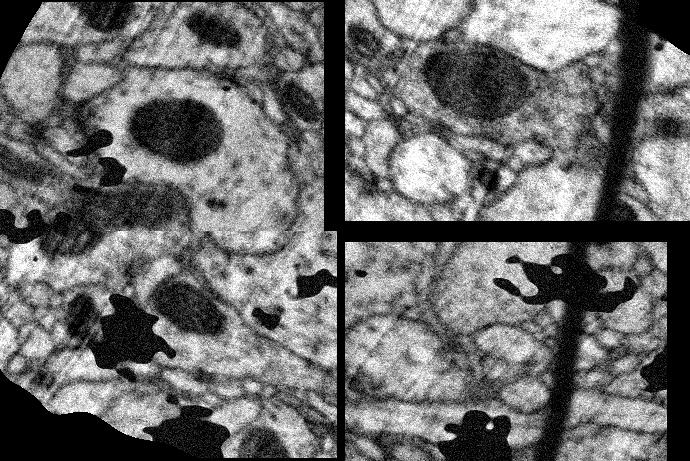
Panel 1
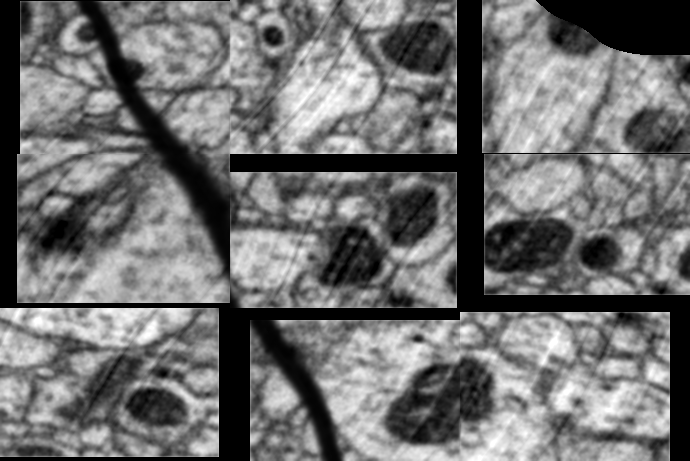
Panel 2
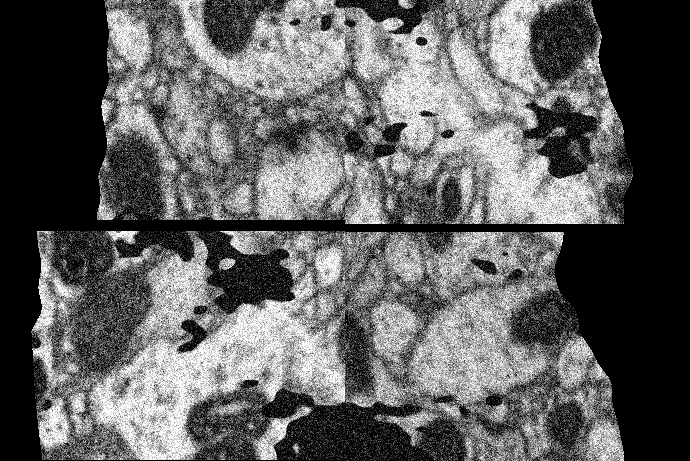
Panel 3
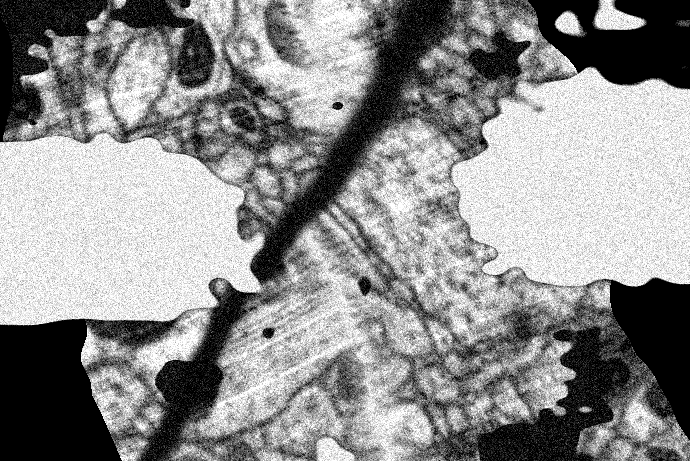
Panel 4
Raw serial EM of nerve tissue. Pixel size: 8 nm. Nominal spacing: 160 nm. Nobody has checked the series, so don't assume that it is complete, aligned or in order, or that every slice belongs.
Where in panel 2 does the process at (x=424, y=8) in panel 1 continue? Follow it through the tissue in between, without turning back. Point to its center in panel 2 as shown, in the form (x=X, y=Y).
(x=211, y=117)

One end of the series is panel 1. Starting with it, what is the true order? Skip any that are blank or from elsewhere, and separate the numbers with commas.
1, 4, 3, 2

